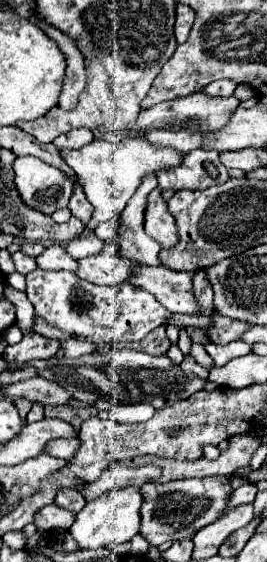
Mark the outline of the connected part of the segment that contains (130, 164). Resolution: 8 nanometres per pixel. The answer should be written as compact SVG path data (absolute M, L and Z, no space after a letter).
M138 137L138 139L124 139L120 143L94 139L92 143L76 151L62 149L62 157L76 171L88 201L94 205L92 221L86 225L93 232L98 223L120 217L128 199L134 195L134 191L138 189L144 177L156 175L160 169L170 169L172 165L180 165L184 153L172 147L158 147L150 143L146 137Z

